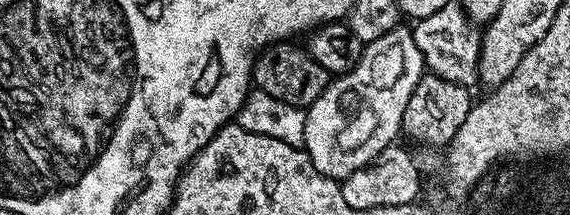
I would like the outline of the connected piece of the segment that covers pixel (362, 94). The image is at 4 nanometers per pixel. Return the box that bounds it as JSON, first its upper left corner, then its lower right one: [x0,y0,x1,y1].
[304,24,424,180]

